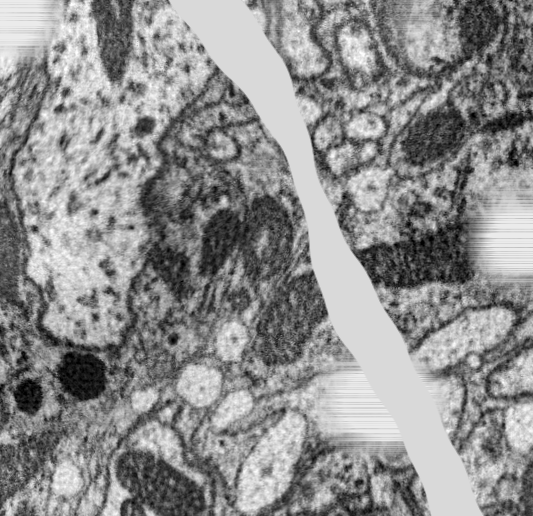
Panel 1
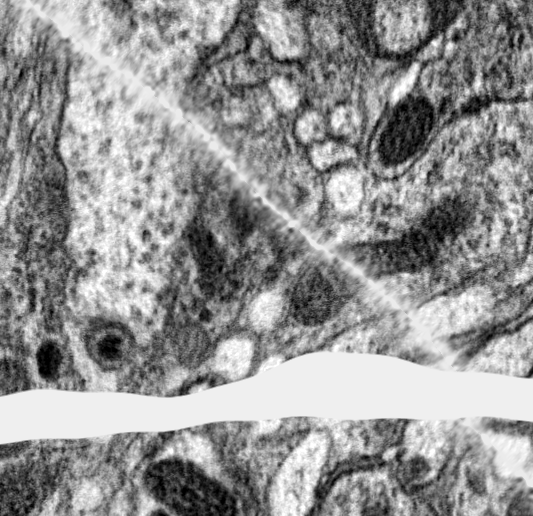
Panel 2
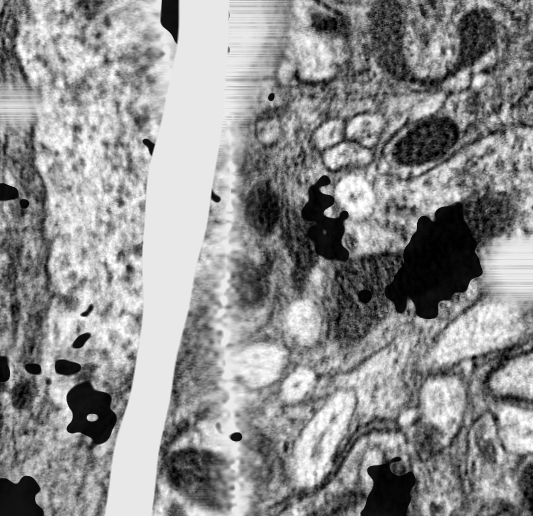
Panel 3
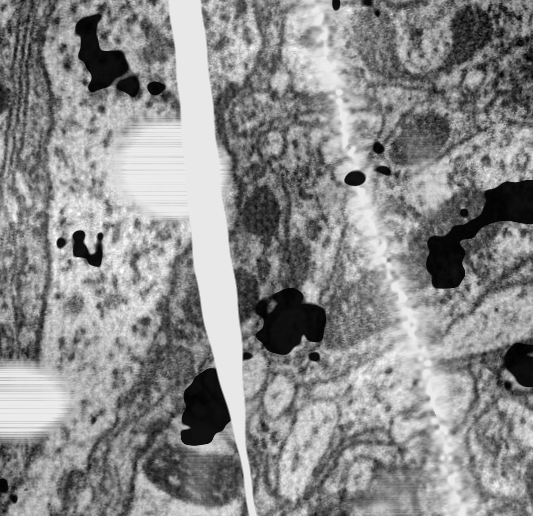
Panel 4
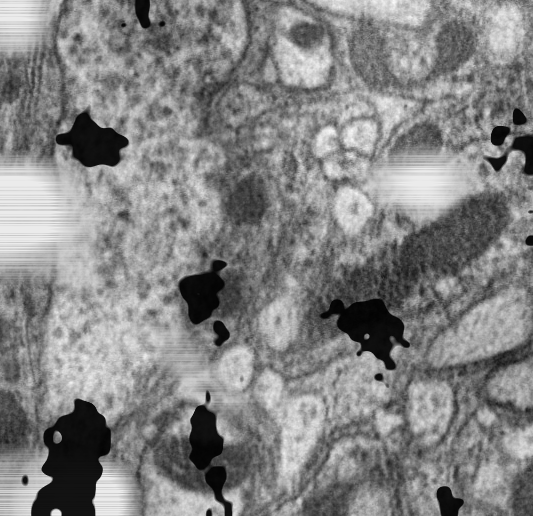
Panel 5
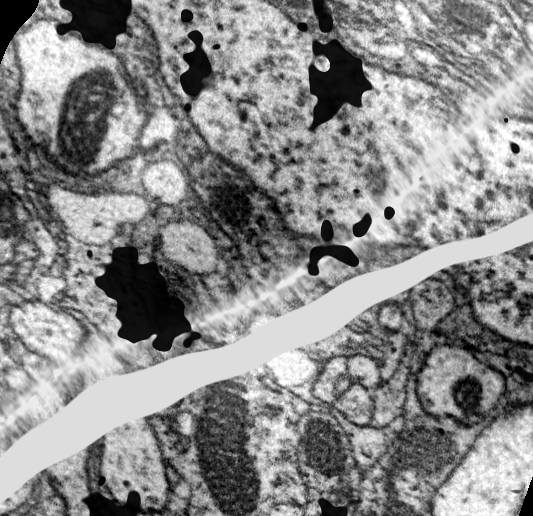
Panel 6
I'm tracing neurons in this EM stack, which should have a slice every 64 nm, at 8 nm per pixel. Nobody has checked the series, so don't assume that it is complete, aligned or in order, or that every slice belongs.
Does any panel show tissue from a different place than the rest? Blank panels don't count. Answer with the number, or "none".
none

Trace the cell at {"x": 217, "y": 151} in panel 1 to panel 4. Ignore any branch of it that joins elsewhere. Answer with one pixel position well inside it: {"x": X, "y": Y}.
{"x": 272, "y": 145}

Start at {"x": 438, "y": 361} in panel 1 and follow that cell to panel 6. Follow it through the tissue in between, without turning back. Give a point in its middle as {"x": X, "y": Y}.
{"x": 131, "y": 465}

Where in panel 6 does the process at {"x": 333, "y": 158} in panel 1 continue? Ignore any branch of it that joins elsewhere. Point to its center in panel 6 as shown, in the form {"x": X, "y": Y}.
{"x": 333, "y": 380}

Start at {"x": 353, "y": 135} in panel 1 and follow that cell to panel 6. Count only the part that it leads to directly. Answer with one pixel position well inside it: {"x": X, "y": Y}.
{"x": 355, "y": 404}

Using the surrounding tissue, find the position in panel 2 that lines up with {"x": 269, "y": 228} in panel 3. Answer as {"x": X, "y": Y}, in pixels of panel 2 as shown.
{"x": 255, "y": 223}

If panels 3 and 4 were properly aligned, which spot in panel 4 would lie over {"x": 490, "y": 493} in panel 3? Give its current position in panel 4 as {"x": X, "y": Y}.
{"x": 491, "y": 488}

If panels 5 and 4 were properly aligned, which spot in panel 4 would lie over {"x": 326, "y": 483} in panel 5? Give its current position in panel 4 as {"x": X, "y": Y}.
{"x": 334, "y": 490}

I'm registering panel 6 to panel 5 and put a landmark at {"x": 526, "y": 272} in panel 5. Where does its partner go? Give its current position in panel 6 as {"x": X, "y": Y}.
{"x": 168, "y": 505}

